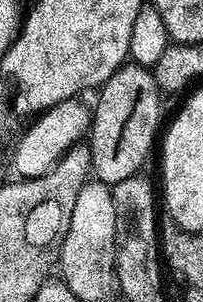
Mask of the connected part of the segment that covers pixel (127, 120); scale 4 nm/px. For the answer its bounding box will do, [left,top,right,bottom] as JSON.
[90,64,162,184]

